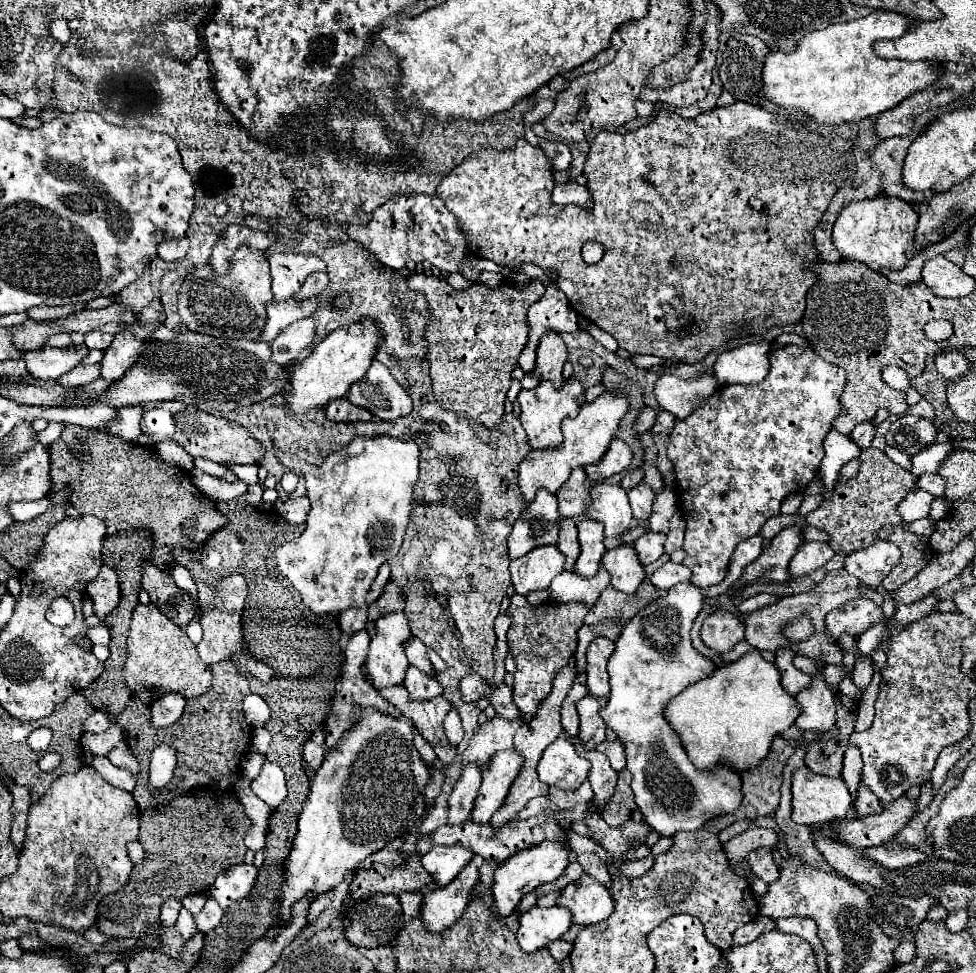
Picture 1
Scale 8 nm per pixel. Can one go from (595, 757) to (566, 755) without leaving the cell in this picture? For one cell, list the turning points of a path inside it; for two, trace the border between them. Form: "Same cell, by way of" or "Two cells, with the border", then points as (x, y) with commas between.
Two cells, with the border (569, 738), (571, 745), (575, 747), (575, 751), (577, 751), (577, 753), (580, 756), (586, 757), (592, 763), (591, 770), (588, 774), (588, 779)

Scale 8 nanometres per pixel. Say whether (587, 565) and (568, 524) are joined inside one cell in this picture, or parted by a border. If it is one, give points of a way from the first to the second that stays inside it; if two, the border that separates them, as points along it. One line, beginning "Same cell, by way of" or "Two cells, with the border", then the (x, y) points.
Two cells, with the border (574, 571), (575, 563), (577, 562), (579, 555), (581, 554), (581, 546), (578, 540), (578, 529), (576, 524), (577, 519)

